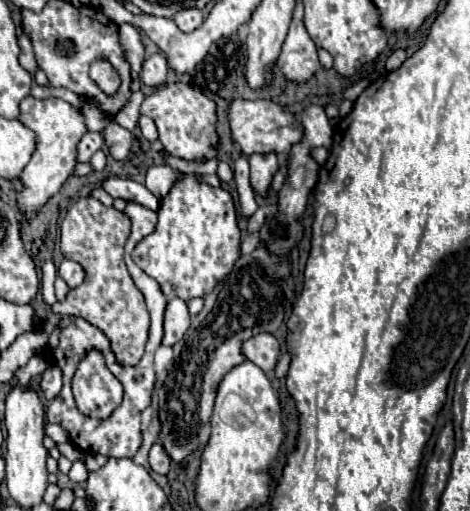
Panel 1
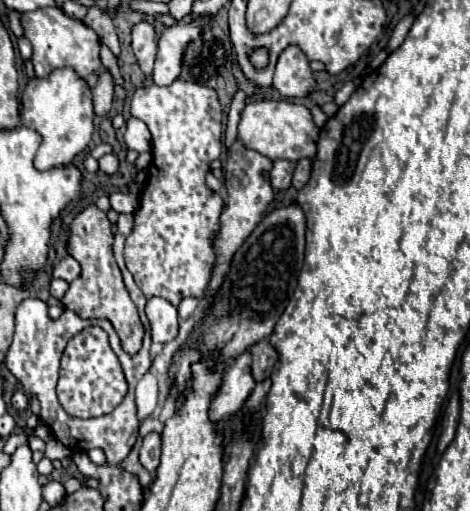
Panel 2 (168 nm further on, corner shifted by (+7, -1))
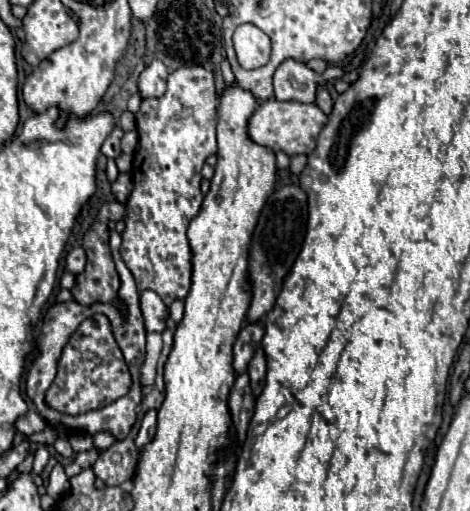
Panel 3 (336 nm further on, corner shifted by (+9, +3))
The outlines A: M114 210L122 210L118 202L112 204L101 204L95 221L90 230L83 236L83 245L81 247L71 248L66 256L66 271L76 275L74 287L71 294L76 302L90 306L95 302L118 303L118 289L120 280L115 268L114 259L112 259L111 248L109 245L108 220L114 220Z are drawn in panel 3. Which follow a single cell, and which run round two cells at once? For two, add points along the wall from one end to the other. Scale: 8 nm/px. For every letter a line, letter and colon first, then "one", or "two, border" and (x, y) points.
A: two, border (82, 246), (86, 256), (86, 263), (84, 269), (76, 275)

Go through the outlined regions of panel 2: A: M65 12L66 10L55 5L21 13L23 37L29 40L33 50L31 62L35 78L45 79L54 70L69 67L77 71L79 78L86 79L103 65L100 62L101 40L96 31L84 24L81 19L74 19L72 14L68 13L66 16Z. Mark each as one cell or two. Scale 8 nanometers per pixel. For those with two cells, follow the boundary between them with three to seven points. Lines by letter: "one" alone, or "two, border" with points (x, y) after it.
A: one

